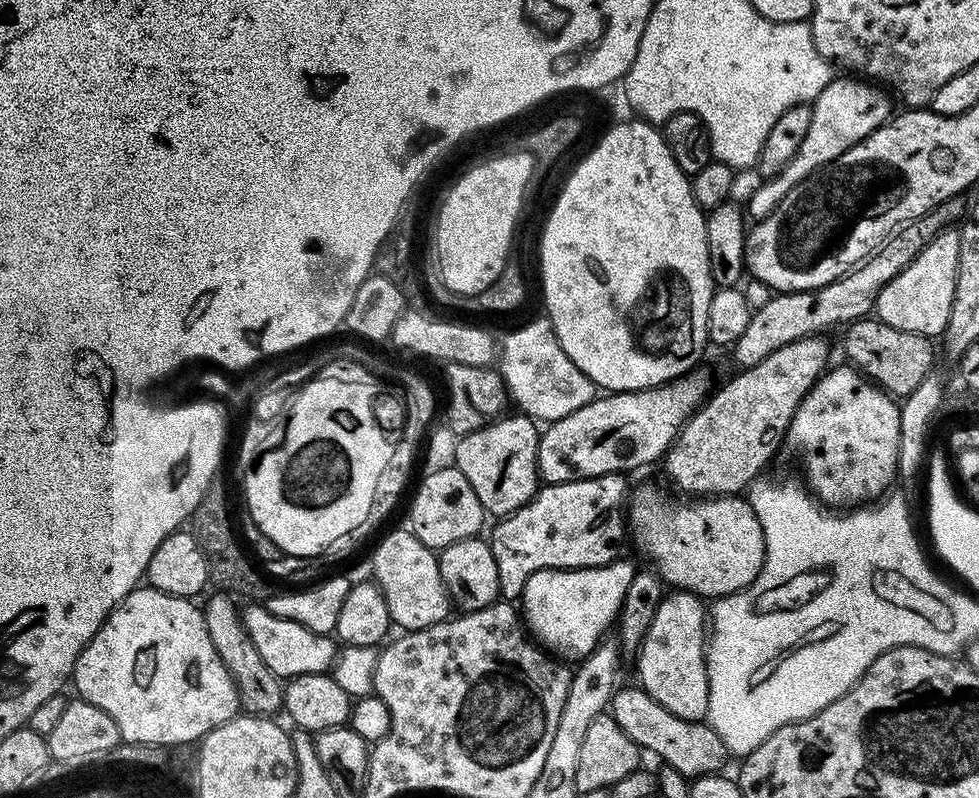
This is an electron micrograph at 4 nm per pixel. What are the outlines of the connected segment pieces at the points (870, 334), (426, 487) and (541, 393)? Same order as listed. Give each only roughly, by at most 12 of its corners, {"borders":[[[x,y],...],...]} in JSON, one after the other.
{"borders":[[[853,320],[847,363],[893,398],[933,371],[933,341]],[[455,466],[423,477],[407,527],[428,548],[479,537],[486,513]],[[546,316],[498,344],[511,401],[548,424],[598,392]]]}

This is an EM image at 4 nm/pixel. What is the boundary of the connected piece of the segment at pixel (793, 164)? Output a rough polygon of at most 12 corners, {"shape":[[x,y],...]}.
{"shape":[[848,74],[810,105],[810,130],[747,215],[769,216],[794,186],[888,123],[889,93]]}

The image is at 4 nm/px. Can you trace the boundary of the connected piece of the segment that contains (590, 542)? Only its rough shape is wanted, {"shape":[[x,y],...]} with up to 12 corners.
{"shape":[[619,472],[544,484],[490,535],[500,595],[621,559]]}

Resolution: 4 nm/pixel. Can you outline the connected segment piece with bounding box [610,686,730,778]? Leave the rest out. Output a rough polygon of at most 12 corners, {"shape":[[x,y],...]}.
{"shape":[[639,686],[610,714],[637,748],[689,778],[730,753],[711,724],[670,714]]}

